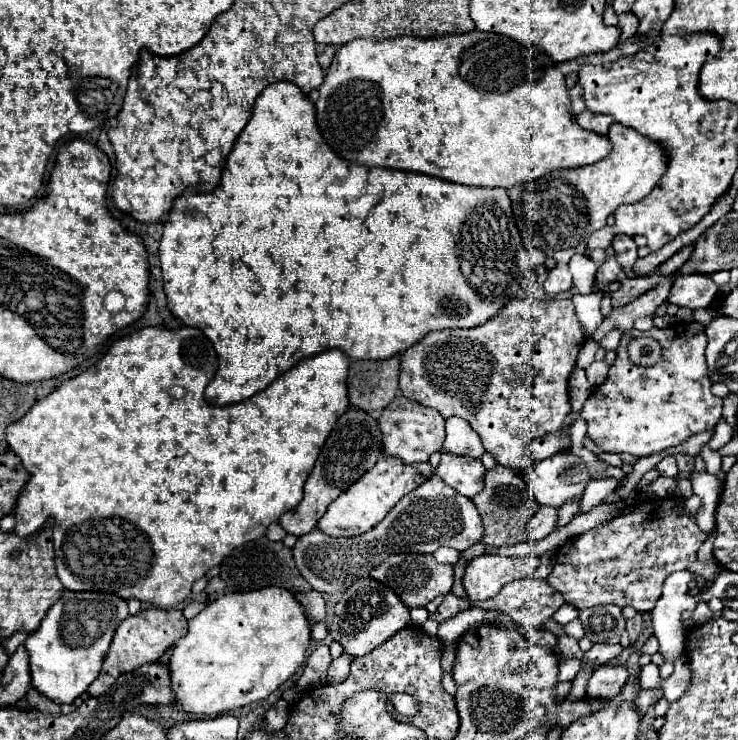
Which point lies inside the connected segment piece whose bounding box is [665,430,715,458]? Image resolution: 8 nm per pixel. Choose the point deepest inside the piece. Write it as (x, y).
(693, 447)

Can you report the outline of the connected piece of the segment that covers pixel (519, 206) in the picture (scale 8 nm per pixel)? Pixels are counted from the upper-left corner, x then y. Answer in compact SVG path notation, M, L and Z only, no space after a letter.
M613 124L609 128L607 138L613 144L613 150L607 158L603 158L591 166L583 166L583 168L555 170L539 180L509 188L513 218L515 218L517 230L523 238L523 244L533 250L541 248L541 252L545 252L545 256L551 256L557 260L557 266L567 266L573 254L585 252L589 236L607 224L607 216L613 214L621 204L633 204L633 202L639 202L641 198L645 198L653 190L653 186L659 182L661 174L665 174L665 170L667 170L667 156L661 150L661 146L651 142L649 138L637 134L633 128Z

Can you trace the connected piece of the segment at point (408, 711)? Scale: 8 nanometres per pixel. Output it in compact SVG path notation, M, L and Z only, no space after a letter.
M397 693L389 697L395 710L403 716L415 716L419 711L418 703L409 694Z

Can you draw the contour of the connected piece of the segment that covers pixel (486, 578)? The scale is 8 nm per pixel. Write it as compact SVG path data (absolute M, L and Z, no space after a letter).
M483 554L473 558L463 576L463 586L469 600L489 600L499 594L499 590L521 578L531 578L539 566L539 558L507 558Z

